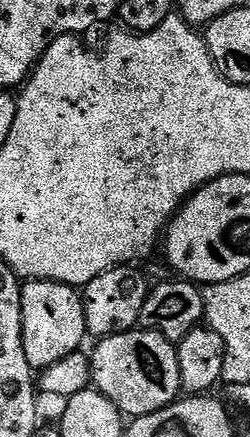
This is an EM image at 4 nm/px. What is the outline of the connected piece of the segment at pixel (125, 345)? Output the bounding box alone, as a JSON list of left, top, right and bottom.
[89,327,183,418]

